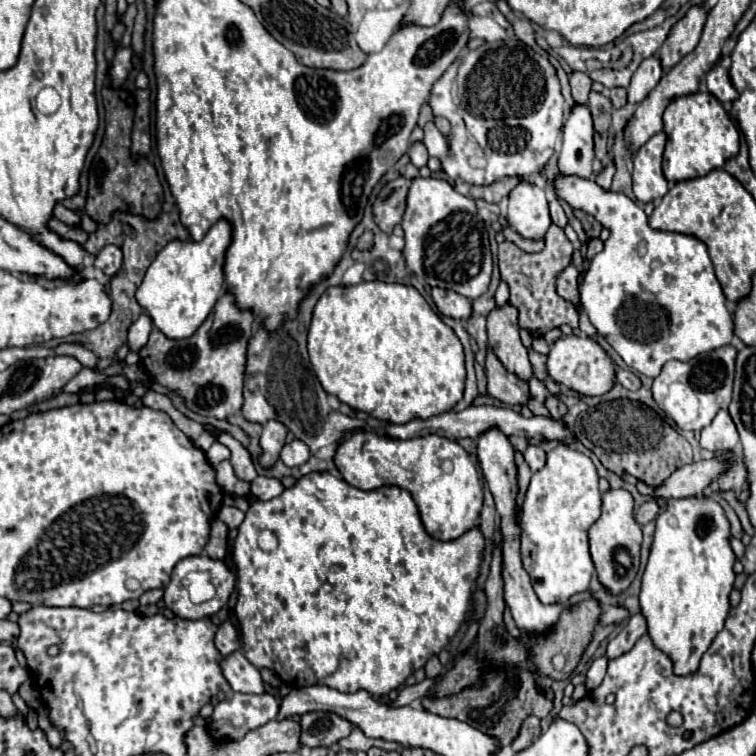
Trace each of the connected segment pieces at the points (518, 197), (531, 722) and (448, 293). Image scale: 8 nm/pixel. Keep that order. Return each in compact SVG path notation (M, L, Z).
M521 182L519 186L515 186L509 194L507 222L525 240L543 240L551 226L545 190L529 182Z
M529 716L525 722L523 722L523 726L521 726L521 732L519 732L519 736L515 738L515 742L511 744L511 748L515 750L515 752L519 752L519 750L523 750L525 746L529 746L537 736L541 734L541 726L539 726L539 718L535 718L535 716Z
M433 288L431 296L433 296L433 302L437 304L437 308L443 316L451 316L455 320L469 320L473 314L471 300L453 292L453 290Z

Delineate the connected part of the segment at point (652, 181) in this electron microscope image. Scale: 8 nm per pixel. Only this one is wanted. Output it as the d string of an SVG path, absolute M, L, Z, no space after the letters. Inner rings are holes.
M659 132L649 138L633 158L633 192L641 204L661 200L669 190L661 170L665 142L667 134Z

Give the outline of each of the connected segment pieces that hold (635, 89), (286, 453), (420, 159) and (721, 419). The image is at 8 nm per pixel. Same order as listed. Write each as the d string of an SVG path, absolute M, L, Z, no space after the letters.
M651 56L647 60L641 62L641 66L635 70L631 84L627 88L627 102L629 104L639 104L647 98L647 94L653 90L653 86L657 86L657 82L663 76L663 68L659 58Z
M293 440L291 444L285 444L281 450L281 462L285 466L301 466L309 460L309 456L311 456L309 448L297 440Z
M417 142L409 148L409 156L411 156L411 164L415 164L417 168L423 168L427 166L427 150L425 150L425 144Z
M721 410L713 418L713 422L701 430L701 446L715 454L721 454L739 446L739 434L727 410Z

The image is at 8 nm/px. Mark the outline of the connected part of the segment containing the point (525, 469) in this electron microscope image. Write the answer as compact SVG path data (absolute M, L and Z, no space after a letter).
M515 452L515 458L517 458L517 468L519 468L519 476L517 476L517 478L519 478L519 496L517 496L517 506L521 508L521 498L523 498L525 490L527 490L527 486L529 486L531 470L529 470L529 466L525 464L521 452Z

